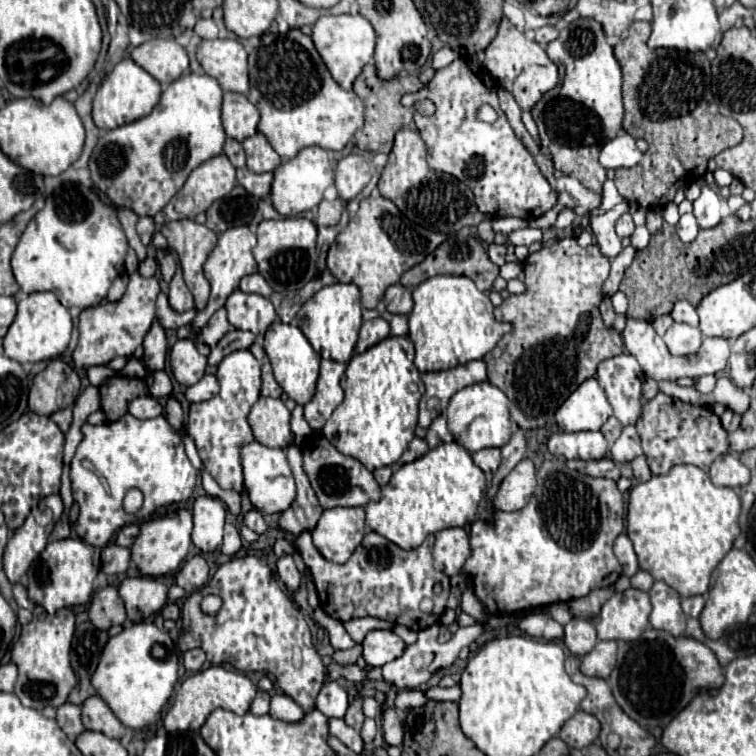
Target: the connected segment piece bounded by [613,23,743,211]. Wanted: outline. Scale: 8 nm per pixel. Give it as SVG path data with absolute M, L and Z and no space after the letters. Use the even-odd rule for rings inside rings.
M633 23L629 35L615 45L623 71L623 129L649 143L643 159L629 169L615 171L615 185L625 201L661 211L679 189L705 177L707 161L743 139L741 125L723 117L711 95L711 69L705 53L661 53L647 47L649 23Z

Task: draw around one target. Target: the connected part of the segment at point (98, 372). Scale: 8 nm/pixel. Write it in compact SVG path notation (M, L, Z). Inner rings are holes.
M96 365L87 369L87 378L91 385L99 387L105 379L115 375L115 371L105 367L105 365Z

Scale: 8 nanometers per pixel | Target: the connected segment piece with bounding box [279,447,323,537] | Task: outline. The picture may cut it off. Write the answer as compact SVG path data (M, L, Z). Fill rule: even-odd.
M293 447L293 449L287 449L287 459L289 459L289 465L293 469L293 475L295 475L295 483L297 483L297 497L293 501L293 505L281 513L279 517L279 527L291 535L301 535L303 531L311 531L323 509L309 485L309 479L305 477L305 471L301 469L301 451L299 447Z

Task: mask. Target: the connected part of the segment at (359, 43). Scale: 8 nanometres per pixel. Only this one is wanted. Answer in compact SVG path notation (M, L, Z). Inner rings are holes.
M325 15L313 25L313 43L323 57L333 79L343 87L351 89L355 77L369 63L375 49L375 31L363 15Z

